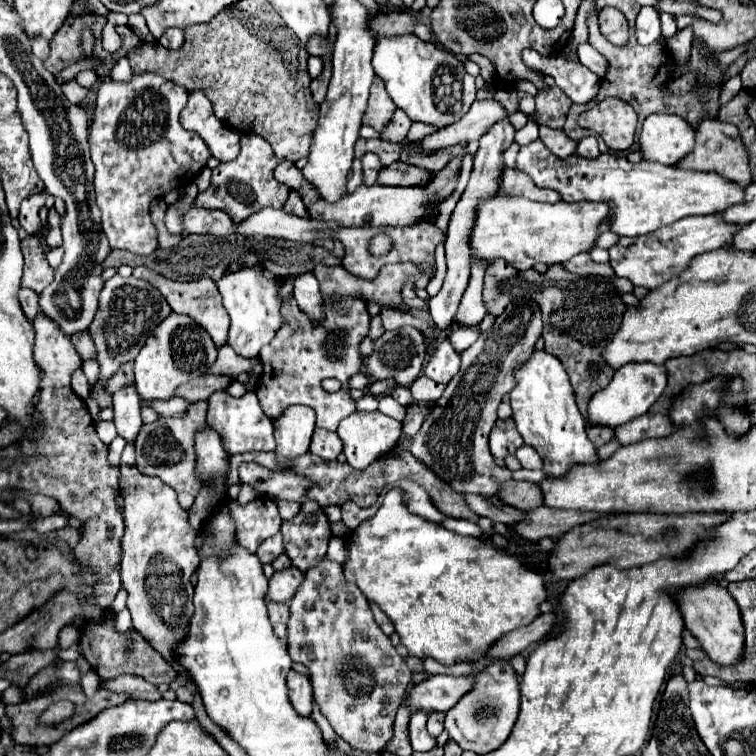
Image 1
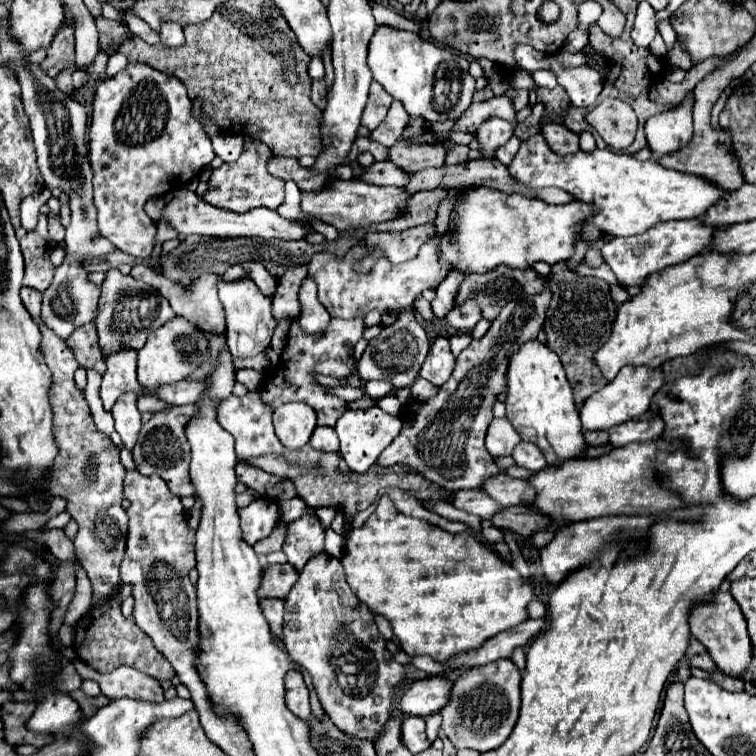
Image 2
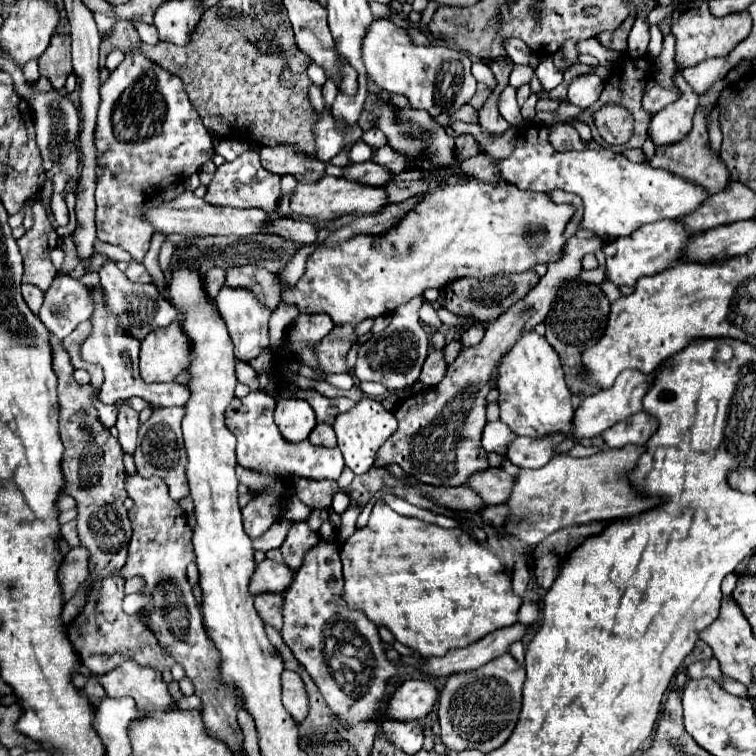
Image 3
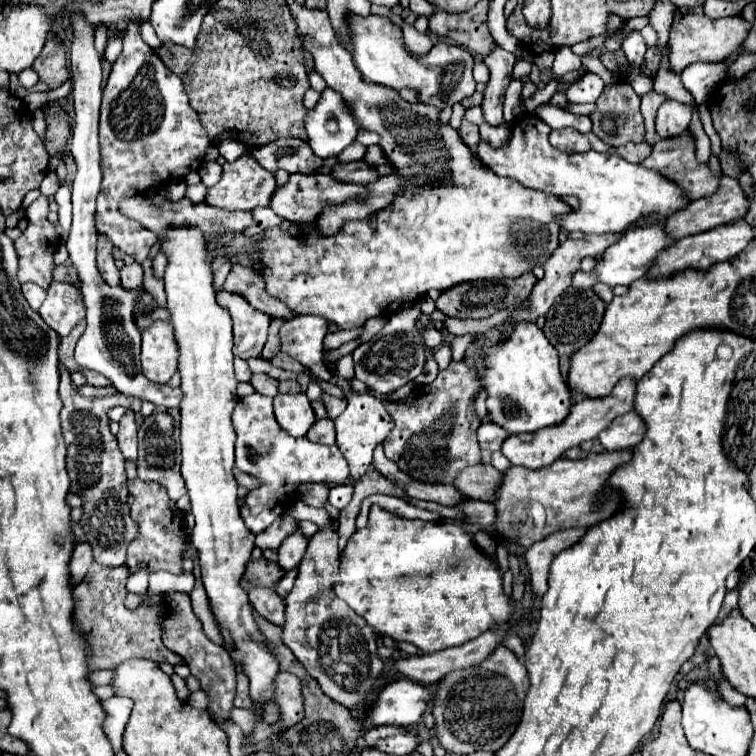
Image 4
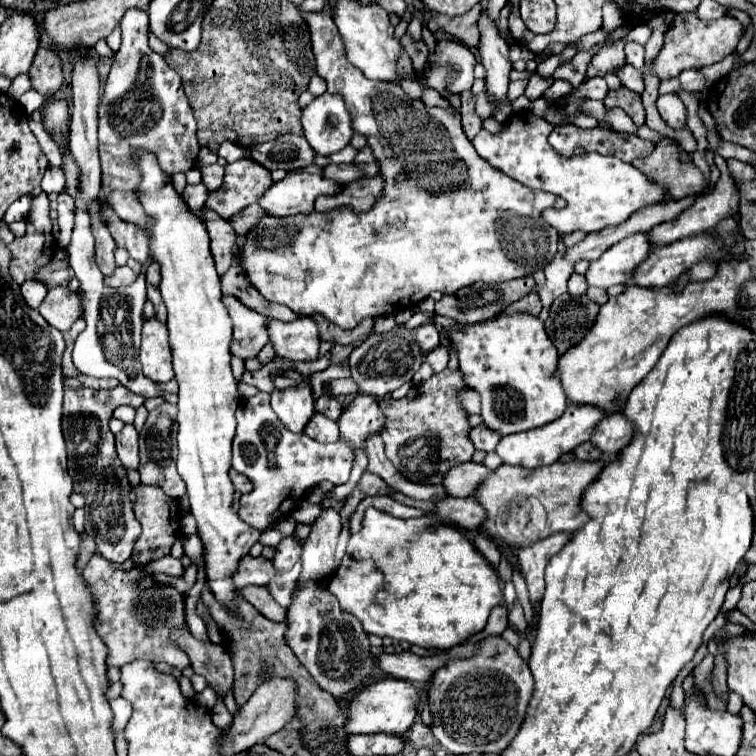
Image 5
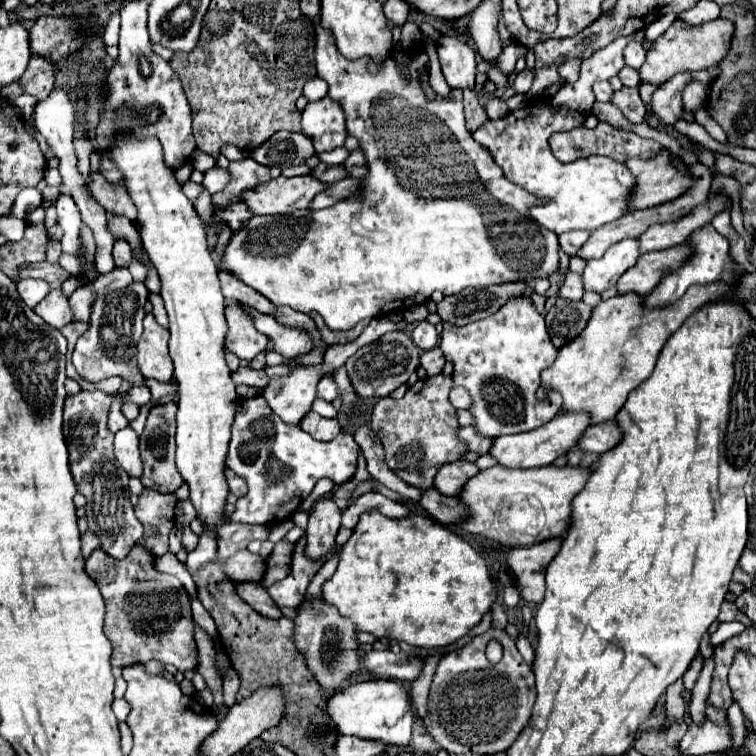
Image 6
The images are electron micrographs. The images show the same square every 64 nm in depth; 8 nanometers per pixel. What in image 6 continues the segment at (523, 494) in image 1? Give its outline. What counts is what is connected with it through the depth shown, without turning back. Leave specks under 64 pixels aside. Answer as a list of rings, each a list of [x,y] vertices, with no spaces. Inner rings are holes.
[[[466,460],[444,464],[434,480],[434,488],[446,496],[456,496],[466,486],[466,480],[470,480],[470,476],[474,476],[478,472],[480,472],[480,468]]]

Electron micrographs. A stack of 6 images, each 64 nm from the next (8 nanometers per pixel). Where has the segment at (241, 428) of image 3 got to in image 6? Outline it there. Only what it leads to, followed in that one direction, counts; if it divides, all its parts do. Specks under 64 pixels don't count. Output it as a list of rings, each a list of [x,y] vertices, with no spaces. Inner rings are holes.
[[[264,396],[238,400],[226,464],[230,470],[234,470],[238,476],[242,476],[248,482],[248,494],[236,502],[236,512],[230,516],[230,520],[248,522],[248,524],[270,524],[276,520],[286,520],[308,498],[308,494],[312,492],[314,484],[320,478],[330,478],[334,484],[348,482],[356,472],[356,460],[358,460],[358,444],[354,442],[352,434],[342,432],[332,442],[318,442],[310,434],[306,434],[300,426],[284,424],[270,410]]]

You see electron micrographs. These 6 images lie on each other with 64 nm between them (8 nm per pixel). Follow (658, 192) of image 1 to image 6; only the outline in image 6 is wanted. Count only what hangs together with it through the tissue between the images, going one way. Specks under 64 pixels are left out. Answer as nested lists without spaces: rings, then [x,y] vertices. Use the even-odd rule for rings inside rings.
[[[628,36],[612,40],[606,48],[586,58],[582,64],[580,78],[574,84],[566,84],[556,96],[552,98],[542,96],[530,100],[526,108],[512,110],[508,116],[496,122],[488,120],[472,134],[474,140],[482,142],[482,146],[490,152],[490,156],[502,168],[504,176],[510,182],[522,186],[534,196],[550,198],[550,204],[534,206],[530,214],[540,226],[556,234],[564,234],[570,230],[592,232],[608,222],[622,218],[630,208],[630,198],[636,186],[636,178],[626,168],[626,164],[614,162],[610,157],[598,154],[564,164],[552,154],[548,144],[548,138],[554,132],[564,132],[582,126],[584,118],[592,112],[592,104],[594,104],[592,84],[598,80],[610,80],[624,68],[622,50],[628,42],[630,42]]]

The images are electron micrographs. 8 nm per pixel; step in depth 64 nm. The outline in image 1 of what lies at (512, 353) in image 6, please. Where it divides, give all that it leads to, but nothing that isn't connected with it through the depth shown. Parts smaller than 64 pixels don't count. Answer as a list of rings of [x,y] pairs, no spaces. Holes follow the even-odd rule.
[[[534,352],[532,358],[516,370],[516,388],[510,392],[514,422],[528,446],[544,460],[548,478],[562,478],[574,464],[598,464],[598,452],[586,436],[586,422],[574,402],[574,392],[560,360],[548,352]]]

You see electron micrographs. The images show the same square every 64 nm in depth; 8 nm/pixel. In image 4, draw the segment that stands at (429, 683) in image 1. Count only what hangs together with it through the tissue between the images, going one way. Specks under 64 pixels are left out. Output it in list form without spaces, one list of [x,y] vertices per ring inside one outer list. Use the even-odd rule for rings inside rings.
[[[402,678],[380,690],[376,702],[368,710],[368,716],[364,718],[364,724],[370,728],[382,724],[418,724],[430,698],[432,694],[424,684]]]

